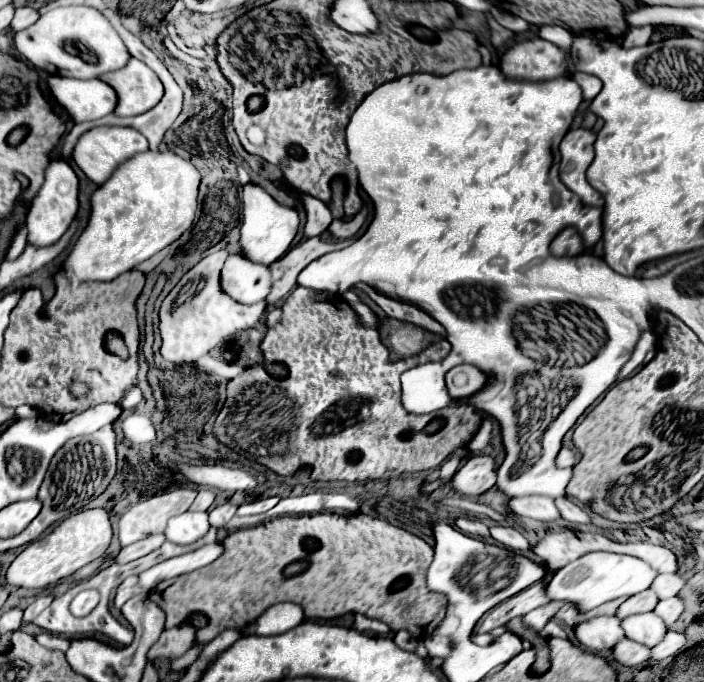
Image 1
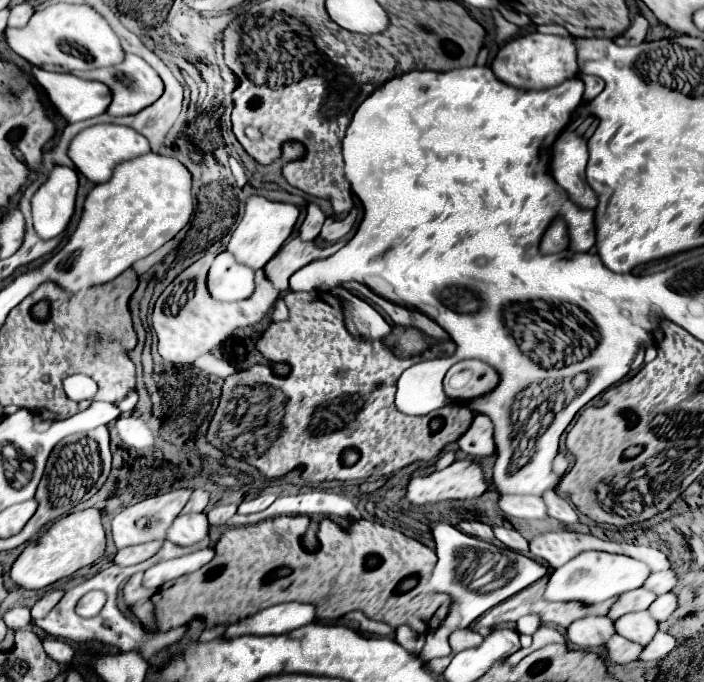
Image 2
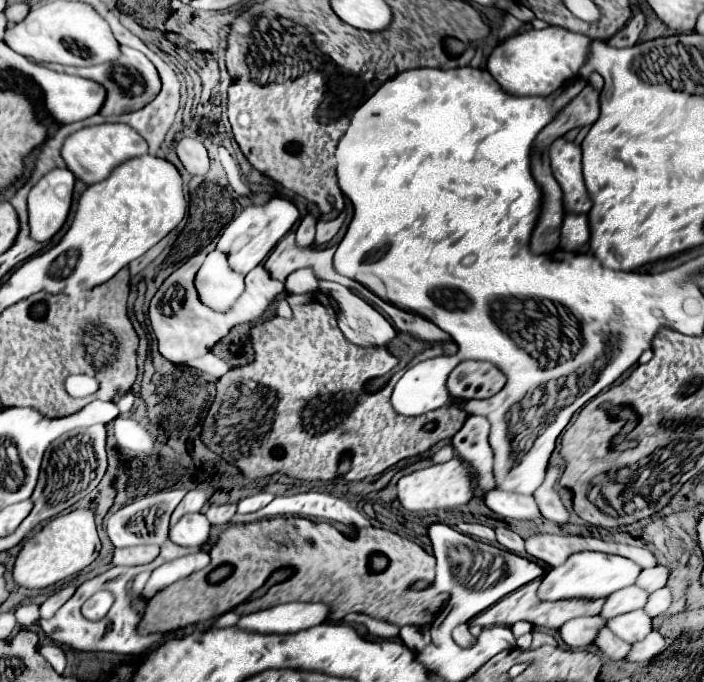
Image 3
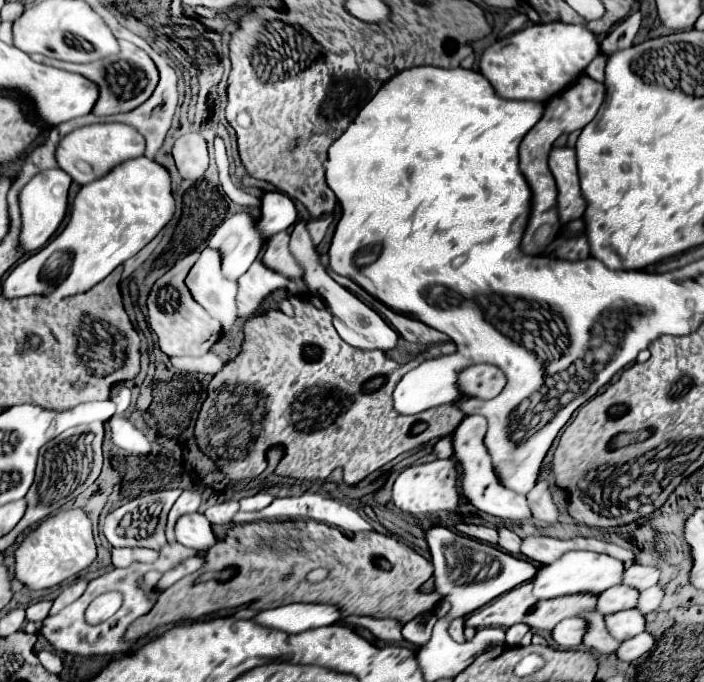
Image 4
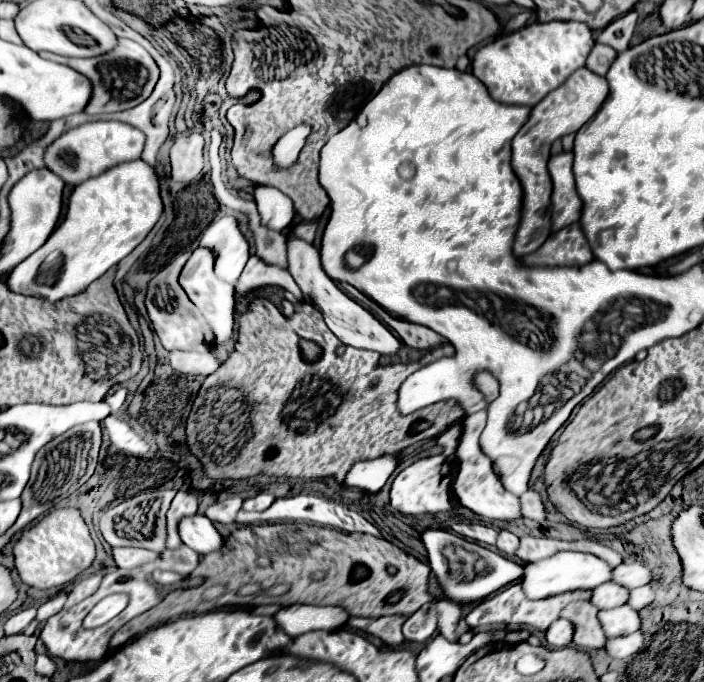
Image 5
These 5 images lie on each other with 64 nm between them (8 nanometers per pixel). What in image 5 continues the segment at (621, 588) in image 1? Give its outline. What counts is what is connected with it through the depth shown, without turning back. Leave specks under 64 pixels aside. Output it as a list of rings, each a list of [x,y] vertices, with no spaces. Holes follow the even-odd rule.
[[[558,552],[552,558],[526,564],[526,574],[520,582],[522,582],[528,598],[540,600],[540,598],[550,598],[550,596],[556,596],[556,594],[572,592],[572,590],[594,590],[596,586],[612,580],[612,570],[614,570],[614,566],[610,566],[604,560],[598,560],[592,554]]]

